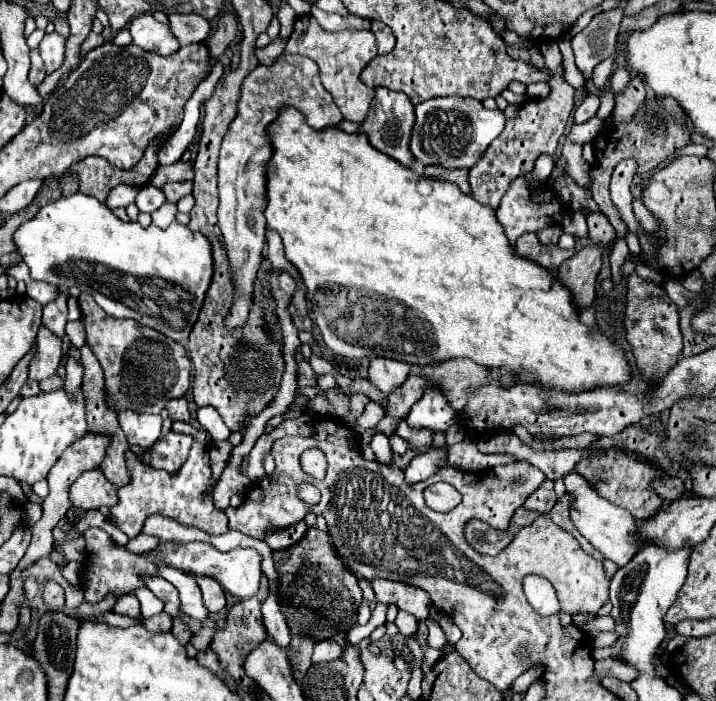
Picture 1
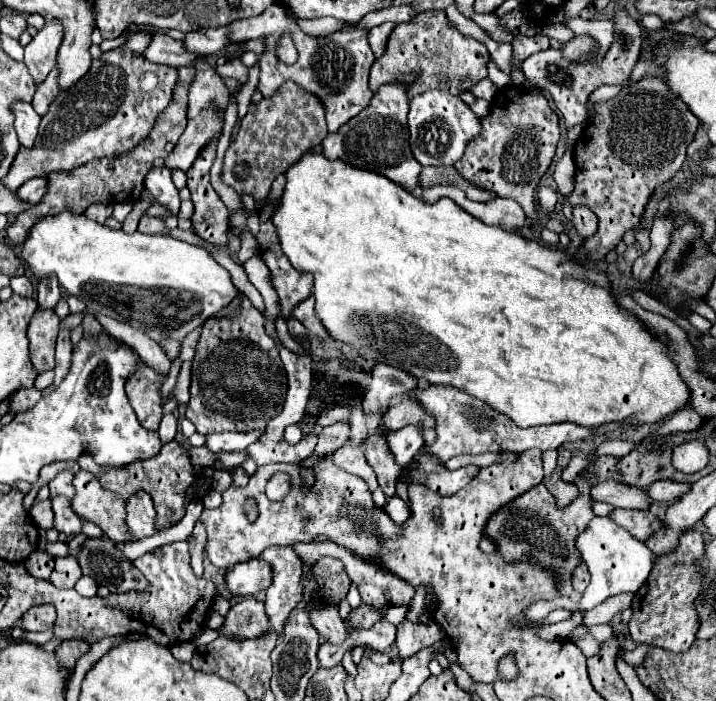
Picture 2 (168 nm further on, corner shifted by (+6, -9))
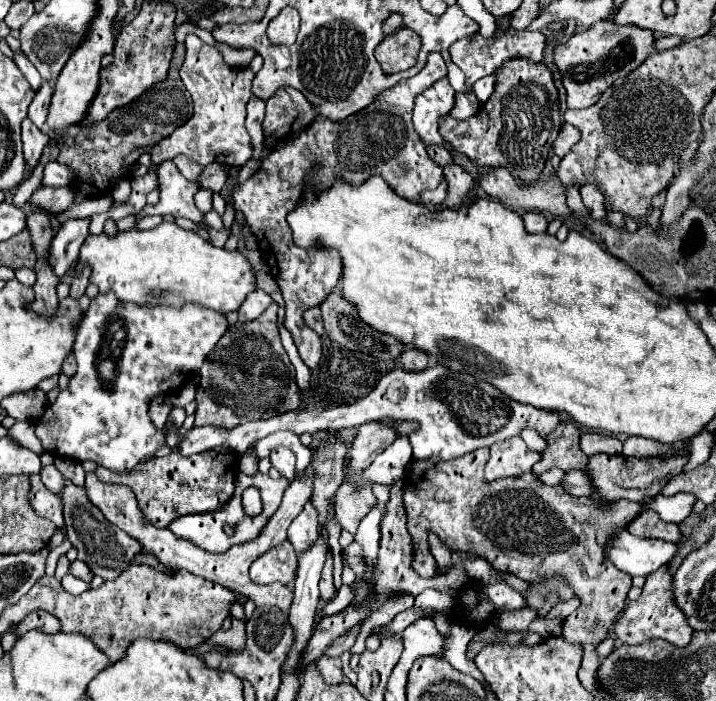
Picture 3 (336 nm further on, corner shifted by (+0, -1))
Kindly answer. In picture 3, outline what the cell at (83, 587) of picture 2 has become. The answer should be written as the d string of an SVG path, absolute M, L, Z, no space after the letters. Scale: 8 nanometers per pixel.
M71 574L65 575L61 580L62 587L72 595L80 595L89 589L89 584L73 577Z

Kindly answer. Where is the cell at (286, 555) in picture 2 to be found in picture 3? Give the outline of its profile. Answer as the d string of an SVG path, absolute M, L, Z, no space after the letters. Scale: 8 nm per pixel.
M307 503L305 509L293 519L287 531L287 539L295 547L295 553L301 555L303 551L307 551L307 547L311 547L311 543L315 543L317 535L319 535L317 533L317 511L313 509L311 503Z

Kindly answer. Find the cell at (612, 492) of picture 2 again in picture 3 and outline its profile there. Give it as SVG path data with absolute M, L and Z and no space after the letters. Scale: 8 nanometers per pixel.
M567 471L563 479L563 489L575 497L591 497L597 493L587 471Z

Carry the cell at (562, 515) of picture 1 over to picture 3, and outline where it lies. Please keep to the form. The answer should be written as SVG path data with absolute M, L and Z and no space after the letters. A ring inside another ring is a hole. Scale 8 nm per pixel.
M565 421L561 427L557 427L547 437L549 449L543 453L543 459L533 467L533 473L541 475L541 469L551 469L551 467L585 469L589 459L579 447L579 437L581 437L579 427L575 423L571 423L571 421ZM547 461L551 461L551 463L547 463ZM553 461L563 461L563 463L553 463Z

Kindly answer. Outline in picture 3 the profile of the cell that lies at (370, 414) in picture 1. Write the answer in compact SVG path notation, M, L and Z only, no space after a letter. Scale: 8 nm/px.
M405 347L403 353L397 359L397 365L403 371L423 371L423 367L427 367L427 355L423 351L417 351L415 347Z

